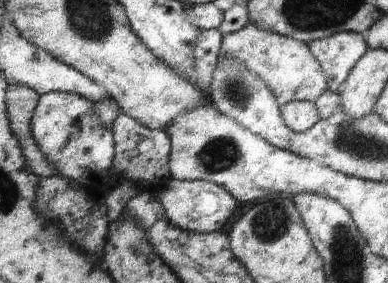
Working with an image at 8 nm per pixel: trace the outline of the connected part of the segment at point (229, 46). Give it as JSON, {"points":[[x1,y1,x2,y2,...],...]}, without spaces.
{"points":[[250,22,238,31,228,32,228,34,223,36,221,50,227,54,227,57,240,60,252,74,261,78,262,82,265,82,266,86,272,91,279,107,292,101,308,101,314,103,328,89,326,75,306,43,259,29]]}

